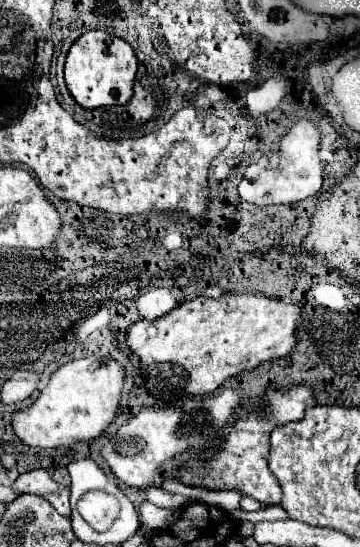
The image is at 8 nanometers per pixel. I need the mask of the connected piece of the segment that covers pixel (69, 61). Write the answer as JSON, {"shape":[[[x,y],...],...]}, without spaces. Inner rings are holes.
{"shape":[[[92,30],[82,34],[70,46],[64,66],[66,88],[82,108],[126,104],[132,96],[136,66],[138,66],[136,54],[128,42],[108,34],[106,30]]]}

